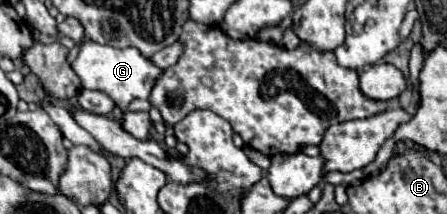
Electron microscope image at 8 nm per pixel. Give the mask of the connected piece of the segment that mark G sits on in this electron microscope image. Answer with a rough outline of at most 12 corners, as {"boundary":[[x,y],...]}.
{"boundary":[[86,43],[72,69],[122,109],[162,73],[138,49]]}

